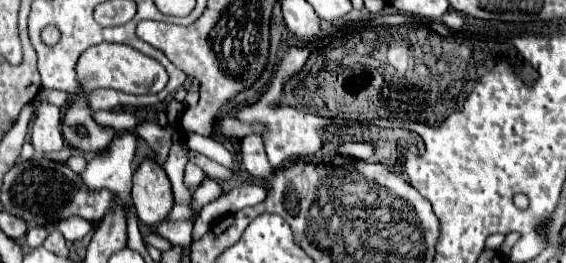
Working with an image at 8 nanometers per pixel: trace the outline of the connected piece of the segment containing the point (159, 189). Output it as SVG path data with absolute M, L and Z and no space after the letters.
M145 158L133 176L133 202L143 224L153 226L167 218L173 206L171 182L155 158Z

